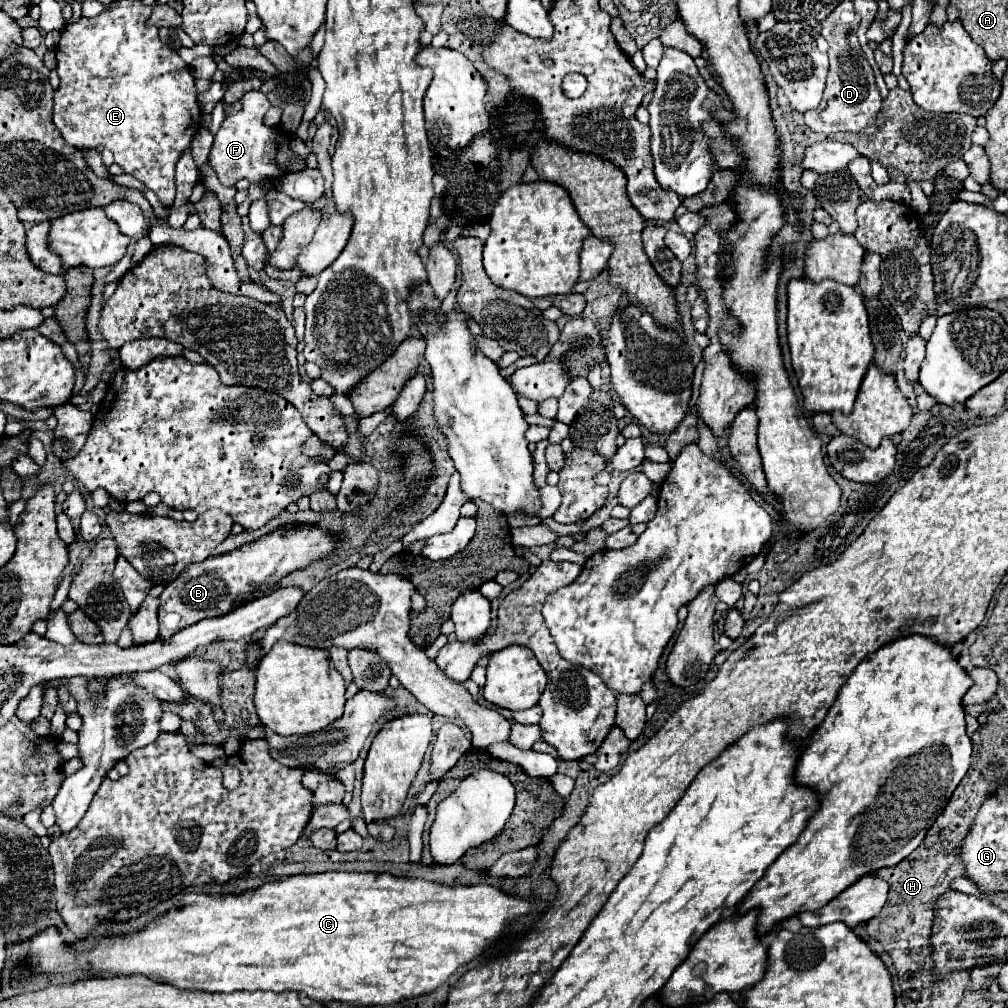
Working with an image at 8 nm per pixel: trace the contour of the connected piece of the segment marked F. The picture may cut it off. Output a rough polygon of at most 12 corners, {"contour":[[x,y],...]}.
{"contour":[[248,91],[208,155],[222,185],[276,181],[300,163],[264,125],[270,101]]}

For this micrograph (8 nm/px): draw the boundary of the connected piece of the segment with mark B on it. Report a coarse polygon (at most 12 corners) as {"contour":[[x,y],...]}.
{"contour":[[288,525],[190,565],[162,591],[160,639],[292,571],[330,557],[338,537]]}

